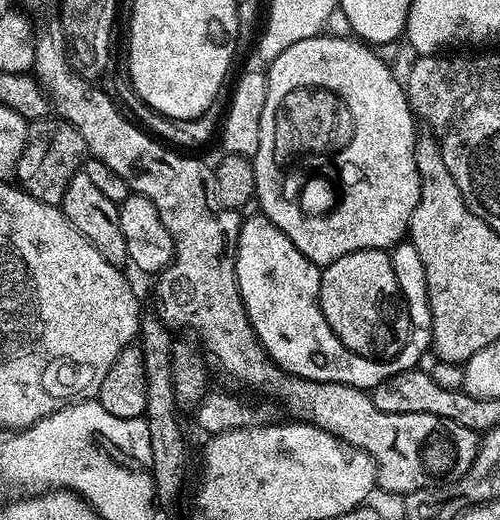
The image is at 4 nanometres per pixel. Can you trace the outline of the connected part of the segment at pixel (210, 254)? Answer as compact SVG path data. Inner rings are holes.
M53 20L42 30L40 27L36 31L36 36L37 47L32 73L47 95L52 109L54 106L58 110L54 111L64 121L71 123L79 132L79 136L83 136L85 149L92 157L94 154L115 177L122 178L129 185L128 189L132 193L147 196L147 200L155 204L155 212L159 212L159 220L163 220L167 232L171 232L173 261L169 263L168 268L161 271L155 282L155 293L157 292L157 298L161 301L160 317L170 327L182 326L185 330L194 330L197 333L196 341L211 359L212 365L214 367L217 365L227 377L234 378L239 385L250 386L253 390L262 390L265 394L274 394L281 402L290 402L293 405L294 419L323 428L348 446L354 446L370 454L377 465L377 486L385 489L387 493L404 496L416 490L426 490L429 486L455 482L469 473L477 458L478 431L463 428L463 424L455 424L449 418L430 414L379 412L379 408L375 408L372 397L364 390L357 390L347 384L331 384L300 378L279 369L269 359L269 353L261 347L261 341L253 331L253 325L249 323L235 274L237 241L243 218L238 211L228 210L218 200L214 167L200 162L197 158L188 158L185 155L188 153L178 152L162 144L152 133L142 129L132 117L124 118L117 111L118 103L112 97L109 99L97 84L88 78L82 78L74 70L72 62L69 61L69 46L65 43L65 33L60 21Z

